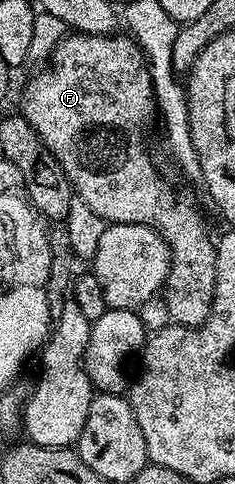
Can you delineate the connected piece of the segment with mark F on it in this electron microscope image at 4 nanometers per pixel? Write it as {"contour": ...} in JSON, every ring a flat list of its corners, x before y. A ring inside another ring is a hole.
{"contour":[[78,32,66,33,65,38,53,50,47,65,41,70,29,83,25,86,25,91,21,94,21,113,31,124,31,128,35,128,35,132,43,140,43,144,55,156,55,160,59,160,59,164,63,168,63,172,69,177,69,182,73,186,74,195,80,201,87,204,87,208,91,208,91,212,95,212,95,216,99,216,106,224,118,222,119,224,143,224,152,226,154,230,158,230,161,238,169,245,171,261,169,263,169,278,163,287,163,297,167,304,167,312,170,319,178,326,202,326,208,320,210,312,213,310,213,293,215,292,215,284,217,283,217,243,214,235,209,235,209,226,205,223,205,218,201,215,201,210,197,206,185,206,185,202,181,199,181,194,177,190,172,190,167,183,161,179,161,174,157,171,157,166,153,163,153,158,149,155,149,150,145,147,145,125,149,122,149,117,158,113,157,99,153,96,153,71,149,68,149,63,144,54,141,53,140,46,132,37,126,36,124,33,114,32,112,34,83,34]]}

